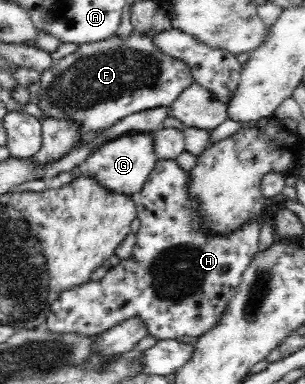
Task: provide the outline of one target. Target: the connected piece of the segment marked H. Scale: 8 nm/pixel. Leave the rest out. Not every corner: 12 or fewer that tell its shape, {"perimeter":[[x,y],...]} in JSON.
{"perimeter":[[157,162],[132,201],[133,255],[64,292],[54,332],[140,316],[159,340],[220,323],[258,219],[208,235],[187,174]]}

